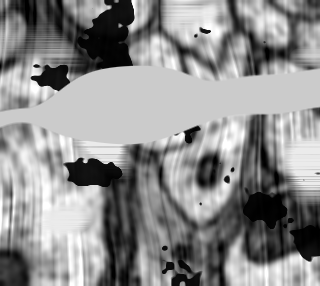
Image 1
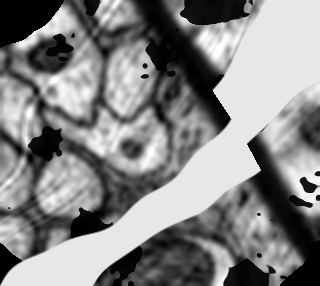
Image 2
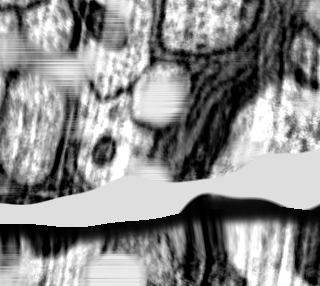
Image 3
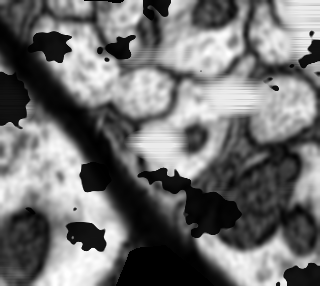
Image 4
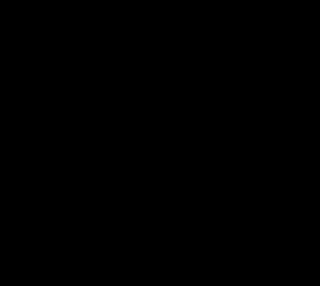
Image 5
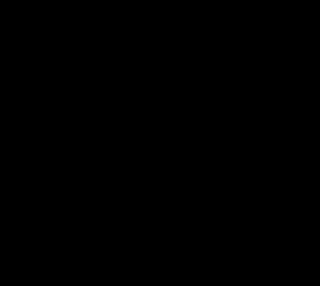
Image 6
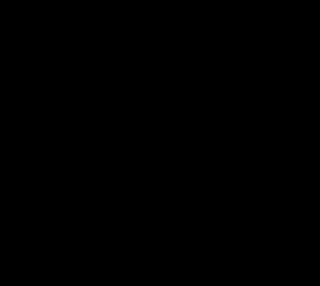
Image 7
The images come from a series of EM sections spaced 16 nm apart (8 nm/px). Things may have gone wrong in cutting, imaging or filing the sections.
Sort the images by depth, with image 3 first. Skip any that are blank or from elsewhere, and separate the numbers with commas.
3, 1, 4, 2

